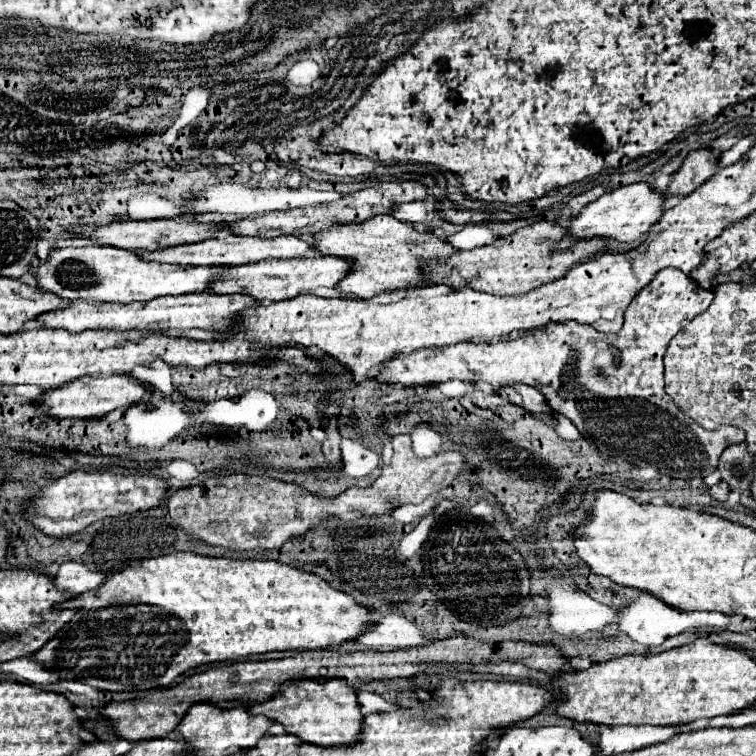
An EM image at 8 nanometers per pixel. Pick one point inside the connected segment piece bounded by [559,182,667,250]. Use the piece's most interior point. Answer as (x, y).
(625, 214)

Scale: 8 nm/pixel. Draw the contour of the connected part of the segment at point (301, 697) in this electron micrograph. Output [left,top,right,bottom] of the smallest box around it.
[251,678,363,746]

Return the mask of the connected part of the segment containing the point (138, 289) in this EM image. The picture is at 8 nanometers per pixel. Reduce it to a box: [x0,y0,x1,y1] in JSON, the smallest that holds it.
[35,246,227,302]

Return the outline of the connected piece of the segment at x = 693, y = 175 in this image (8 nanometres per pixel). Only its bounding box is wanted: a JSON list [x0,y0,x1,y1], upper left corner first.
[667,148,719,194]

